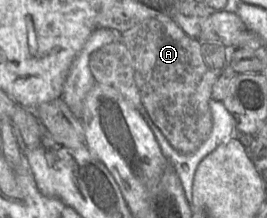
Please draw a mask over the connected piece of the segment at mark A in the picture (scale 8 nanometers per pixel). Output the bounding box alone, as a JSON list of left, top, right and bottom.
[120,17,221,154]

